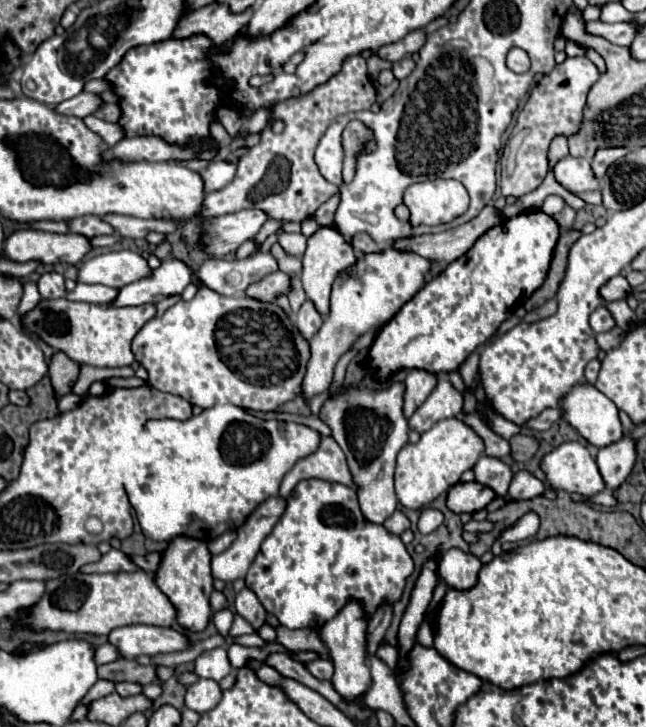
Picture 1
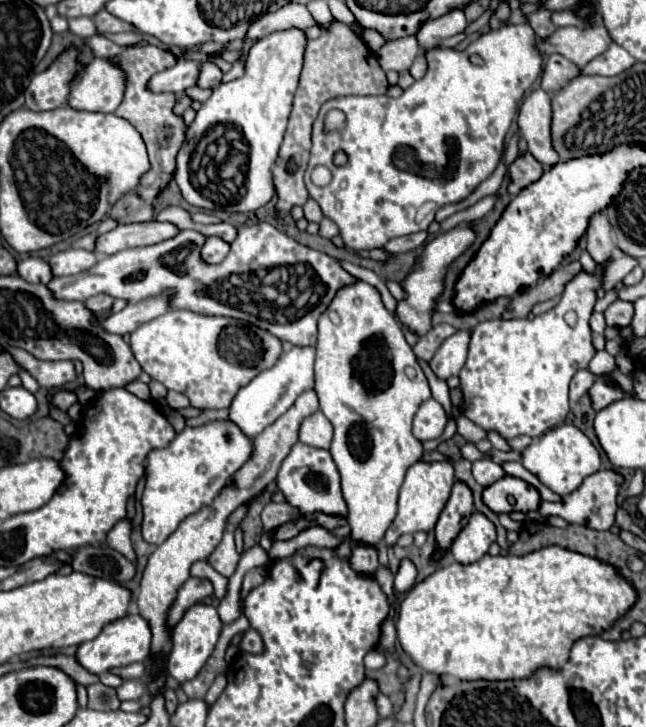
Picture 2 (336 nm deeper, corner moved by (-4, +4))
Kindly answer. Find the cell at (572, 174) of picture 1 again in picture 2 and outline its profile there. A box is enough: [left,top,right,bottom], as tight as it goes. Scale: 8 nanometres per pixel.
[518,88,560,166]

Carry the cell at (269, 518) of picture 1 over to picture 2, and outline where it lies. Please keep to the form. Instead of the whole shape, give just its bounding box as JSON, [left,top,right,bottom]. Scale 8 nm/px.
[168,578,212,626]

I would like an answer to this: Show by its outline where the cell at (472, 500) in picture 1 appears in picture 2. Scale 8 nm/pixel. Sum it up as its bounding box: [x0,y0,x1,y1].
[482,476,540,514]

